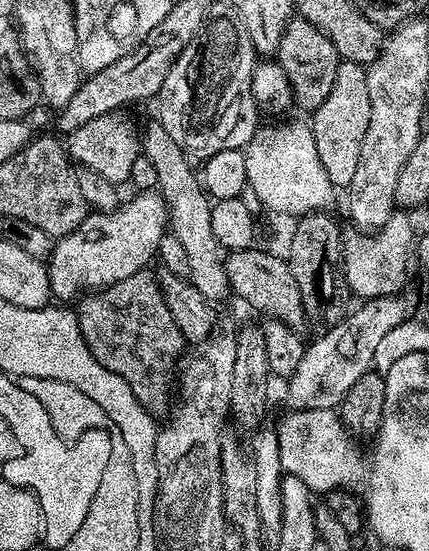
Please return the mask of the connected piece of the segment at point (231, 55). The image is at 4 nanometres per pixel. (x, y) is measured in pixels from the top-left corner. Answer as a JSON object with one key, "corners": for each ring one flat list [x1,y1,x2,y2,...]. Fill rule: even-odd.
{"corners":[[211,20,206,23,172,63,171,70,156,96,157,121,162,124,164,131,168,131,168,135,172,135,176,147,183,149,189,156,198,156,199,159,211,157,220,151,245,150,252,135,260,128,258,105,252,95,252,75,256,64,254,40,245,28,231,21]]}

